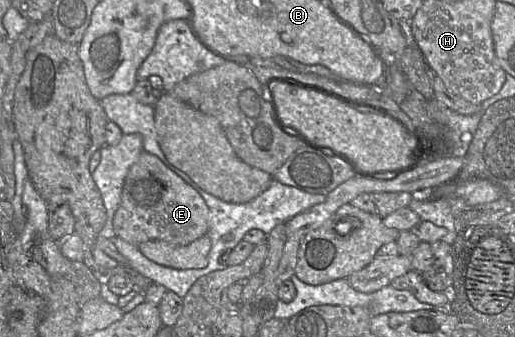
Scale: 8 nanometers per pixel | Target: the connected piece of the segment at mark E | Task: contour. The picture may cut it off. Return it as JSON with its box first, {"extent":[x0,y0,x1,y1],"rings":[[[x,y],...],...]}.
{"extent":[113,151,209,246],"rings":[[[143,151],[125,179],[121,203],[113,217],[116,237],[134,246],[160,240],[188,245],[208,232],[209,208],[202,196],[157,156]]]}

